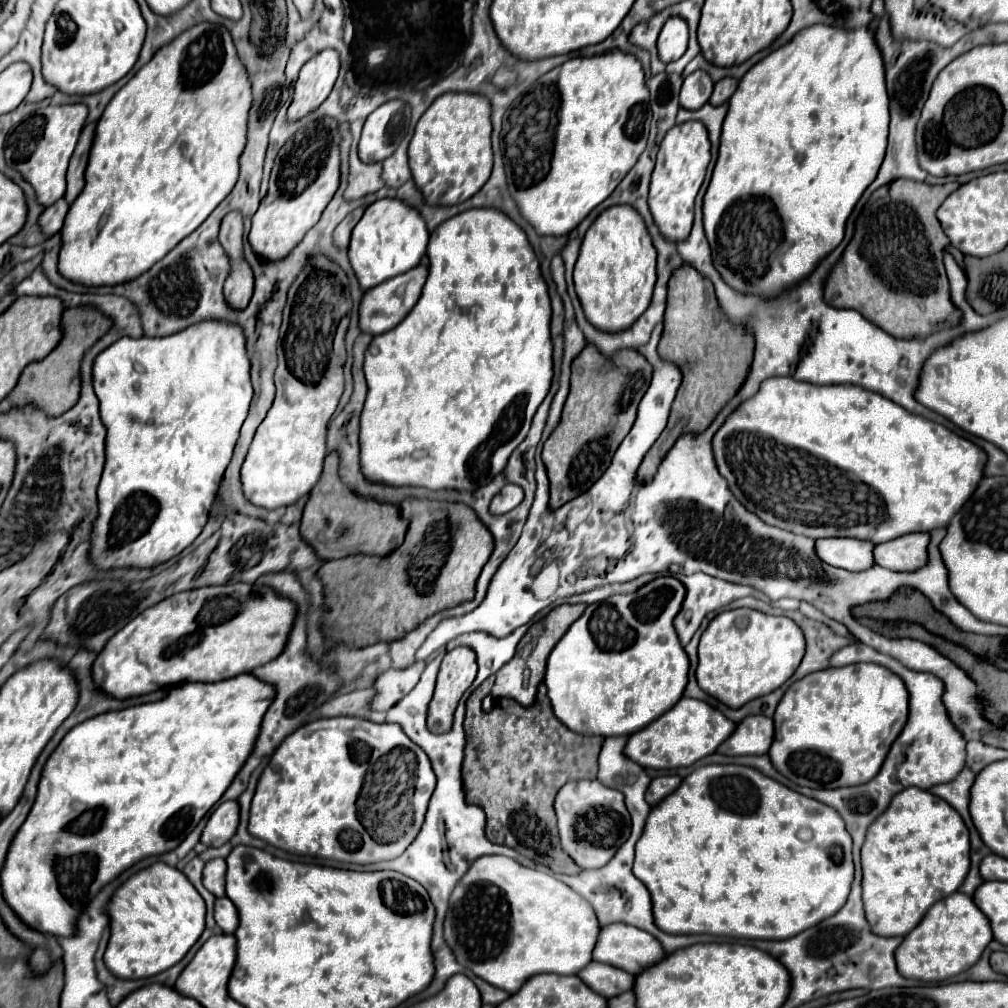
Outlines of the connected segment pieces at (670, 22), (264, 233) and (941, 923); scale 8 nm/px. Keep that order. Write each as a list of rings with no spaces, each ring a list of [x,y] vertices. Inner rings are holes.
[[[669,17],[663,25],[659,41],[657,41],[661,61],[671,63],[671,61],[679,59],[687,49],[687,35],[689,35],[687,21],[683,21],[681,17]]]
[[[321,117],[319,121],[303,125],[279,149],[269,177],[267,195],[253,215],[253,225],[249,233],[249,243],[257,255],[269,261],[283,259],[319,221],[323,209],[339,189],[339,143],[341,133],[337,121],[333,117]]]
[[[955,891],[949,897],[931,905],[923,921],[909,935],[905,935],[903,943],[895,951],[897,969],[907,979],[917,979],[927,983],[945,981],[973,967],[991,939],[993,933],[987,917],[979,913],[971,897],[963,895],[961,891]]]

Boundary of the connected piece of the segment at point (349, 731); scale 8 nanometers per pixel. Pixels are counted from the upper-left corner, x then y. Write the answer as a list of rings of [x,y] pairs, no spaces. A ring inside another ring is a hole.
[[[331,717],[331,719],[317,719],[311,721],[303,727],[299,727],[295,733],[283,739],[283,743],[277,747],[273,753],[269,765],[265,767],[257,791],[251,803],[251,817],[249,817],[249,833],[267,841],[273,847],[279,847],[289,853],[297,855],[315,855],[315,857],[325,857],[325,859],[335,859],[335,861],[345,861],[345,863],[357,863],[357,865],[367,865],[367,863],[377,863],[377,861],[387,861],[399,857],[407,845],[415,839],[417,827],[409,833],[405,833],[401,839],[395,843],[377,843],[371,837],[367,837],[367,831],[357,819],[356,800],[361,791],[367,765],[371,759],[371,765],[389,753],[391,749],[399,745],[409,745],[409,737],[403,733],[401,725],[395,723],[373,723],[369,719],[361,717]]]

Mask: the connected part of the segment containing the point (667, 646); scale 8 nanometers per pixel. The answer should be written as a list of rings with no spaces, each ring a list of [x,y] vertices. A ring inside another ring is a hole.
[[[657,577],[635,593],[611,595],[585,609],[551,651],[543,679],[553,713],[565,727],[581,735],[633,735],[681,699],[687,685],[689,657],[673,629],[673,619],[681,609],[683,597],[685,587],[675,577]]]

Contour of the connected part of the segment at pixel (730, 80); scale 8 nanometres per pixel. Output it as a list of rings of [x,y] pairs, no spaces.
[[[725,77],[725,79],[717,81],[709,103],[711,103],[711,105],[721,105],[721,103],[725,103],[725,101],[735,93],[737,85],[739,85],[739,79],[735,79],[735,77]]]

